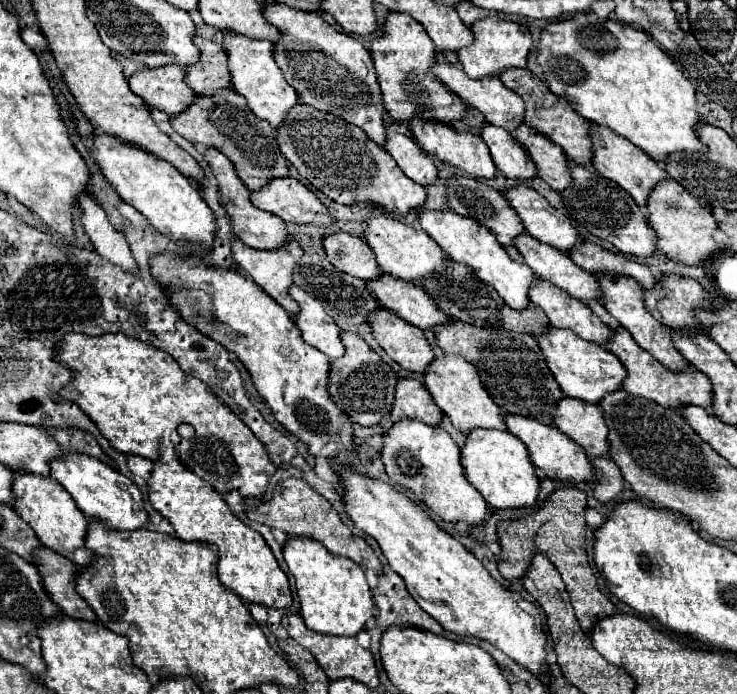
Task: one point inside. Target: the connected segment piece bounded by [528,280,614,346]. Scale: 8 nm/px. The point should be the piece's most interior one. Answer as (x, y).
(563, 311)

